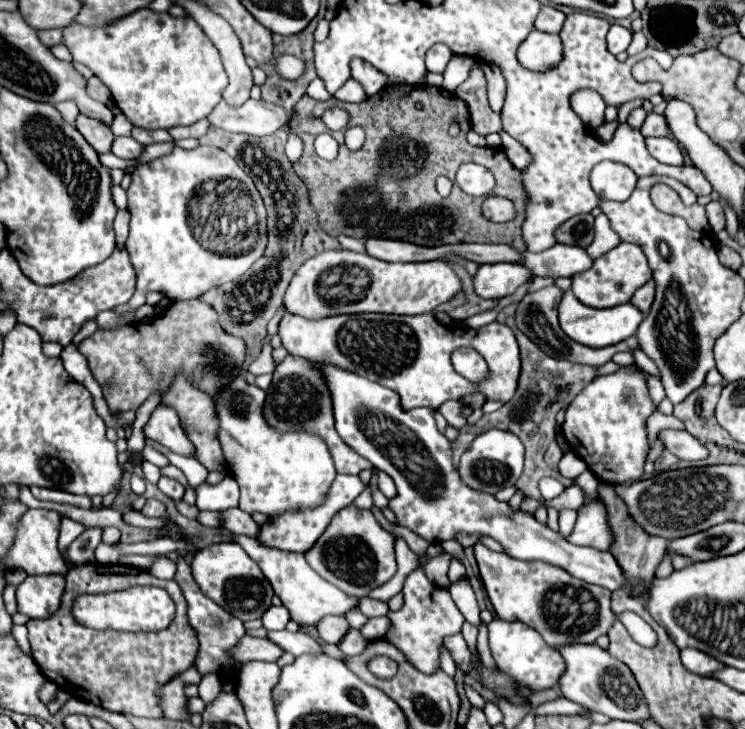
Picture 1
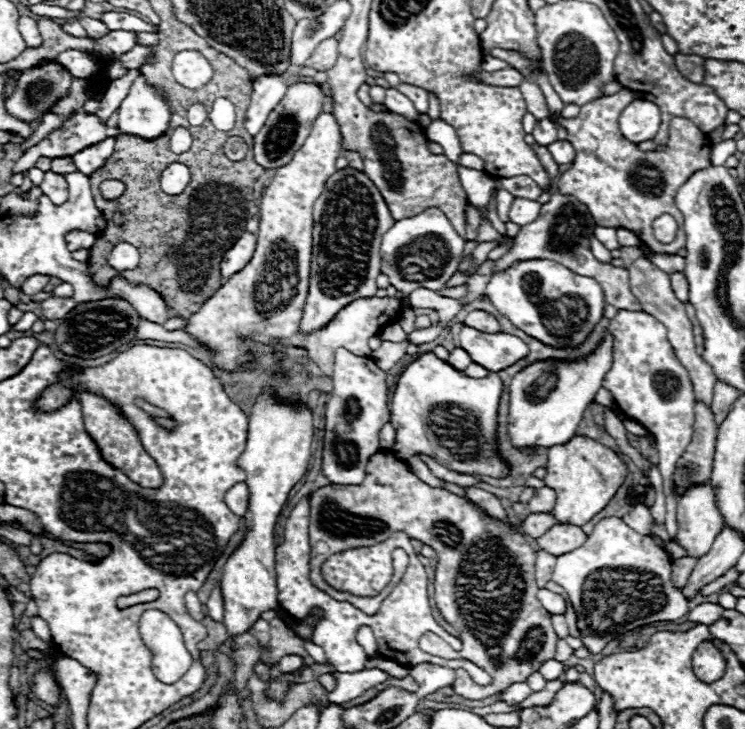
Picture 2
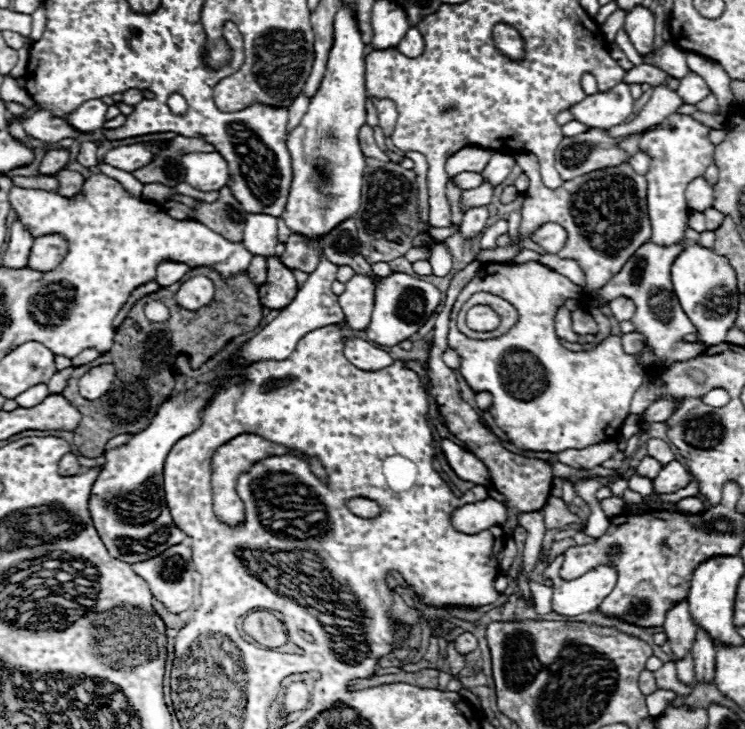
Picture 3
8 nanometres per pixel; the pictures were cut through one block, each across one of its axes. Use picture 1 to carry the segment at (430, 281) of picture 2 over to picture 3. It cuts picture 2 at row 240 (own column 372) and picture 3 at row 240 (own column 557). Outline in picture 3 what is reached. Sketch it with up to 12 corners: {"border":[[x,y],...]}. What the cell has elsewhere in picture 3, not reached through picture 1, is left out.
{"border":[[556,222],[542,224],[532,240],[548,254],[566,244],[566,230]]}

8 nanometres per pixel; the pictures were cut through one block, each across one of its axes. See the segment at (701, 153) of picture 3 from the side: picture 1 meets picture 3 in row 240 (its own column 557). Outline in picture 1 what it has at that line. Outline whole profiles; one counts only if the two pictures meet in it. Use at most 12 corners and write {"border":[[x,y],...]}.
{"border":[[494,618],[500,670],[532,692],[556,686],[564,660],[534,628]]}

